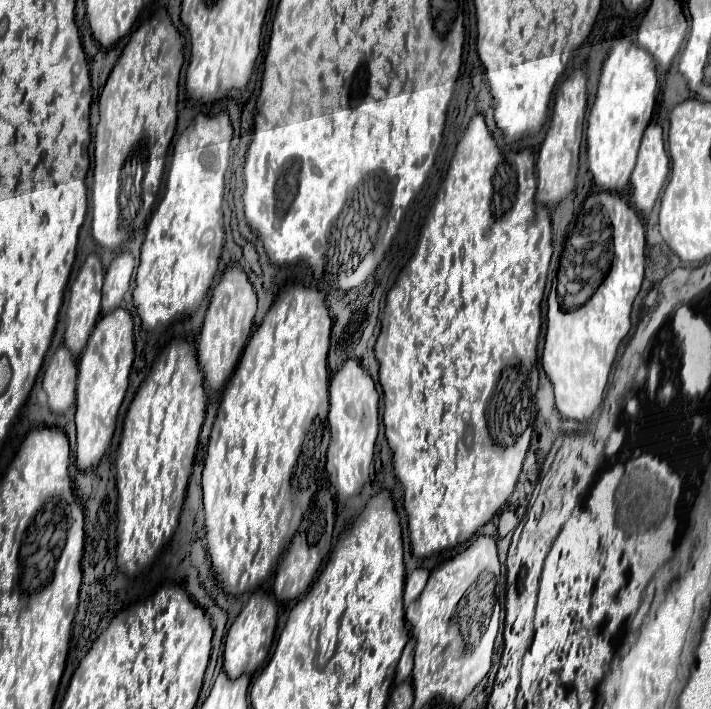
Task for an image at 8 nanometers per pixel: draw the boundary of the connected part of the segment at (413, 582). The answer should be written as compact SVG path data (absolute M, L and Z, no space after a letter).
M417 568L407 576L407 580L405 580L405 606L409 606L413 600L419 598L419 594L423 592L423 588L427 584L427 578L429 578L429 570L425 570L425 568Z

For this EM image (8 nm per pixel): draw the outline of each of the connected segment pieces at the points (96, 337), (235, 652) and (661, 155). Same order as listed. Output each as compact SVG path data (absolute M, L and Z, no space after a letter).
M117 308L109 316L103 316L93 334L89 336L87 348L79 358L79 374L77 374L77 466L87 470L99 464L105 450L111 444L117 414L121 402L125 398L129 386L129 372L135 358L133 344L133 320L125 308Z
M263 590L251 594L247 606L241 610L241 614L235 618L233 626L229 628L227 640L225 640L225 650L223 650L223 670L225 674L235 680L241 674L253 674L267 658L273 634L275 634L275 624L277 624L277 604L275 598Z
M651 122L649 128L645 130L637 166L631 174L631 200L637 212L647 216L655 200L667 180L669 174L669 156L665 152L665 142L663 142L663 130L659 124Z

